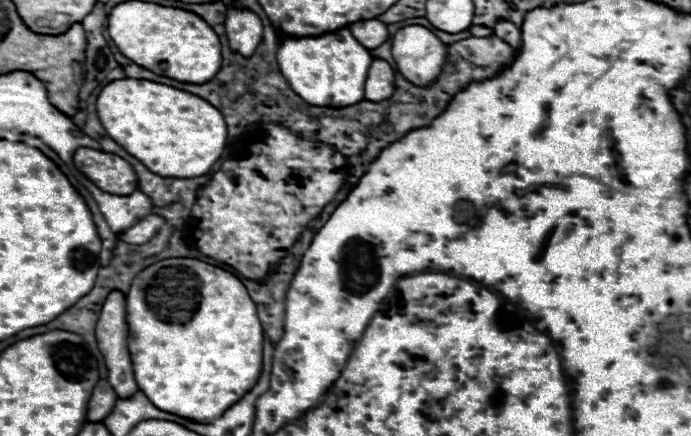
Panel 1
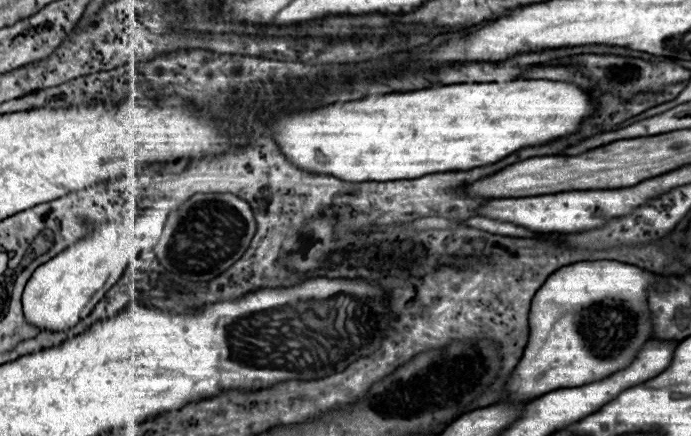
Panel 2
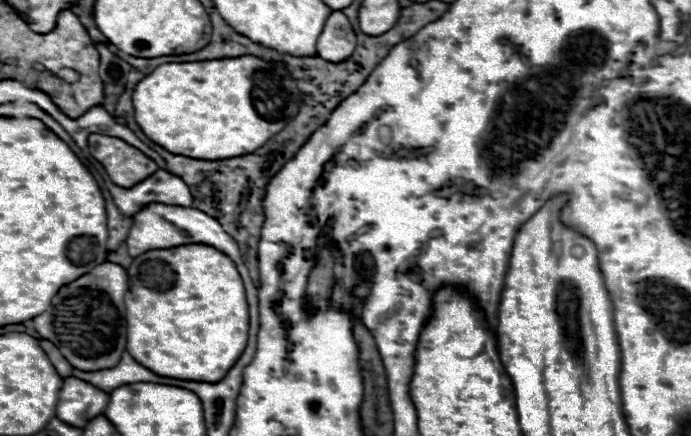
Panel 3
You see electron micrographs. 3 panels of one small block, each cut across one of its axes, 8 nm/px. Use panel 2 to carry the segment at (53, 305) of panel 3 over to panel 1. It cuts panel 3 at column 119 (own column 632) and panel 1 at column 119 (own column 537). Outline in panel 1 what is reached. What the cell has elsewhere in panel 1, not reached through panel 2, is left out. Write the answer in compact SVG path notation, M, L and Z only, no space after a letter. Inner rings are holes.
M112 292L110 298L106 298L106 302L104 302L104 310L102 310L102 316L100 316L100 326L96 326L96 338L98 338L98 348L104 354L104 360L106 360L106 366L108 366L108 382L120 398L130 398L140 390L136 386L136 380L134 380L132 360L128 358L126 336L128 336L126 298L120 292Z

